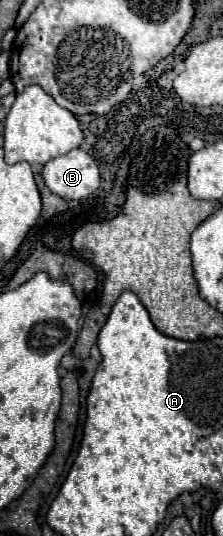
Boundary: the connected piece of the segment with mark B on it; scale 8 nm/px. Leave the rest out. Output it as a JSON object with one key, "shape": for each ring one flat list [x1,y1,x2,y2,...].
{"shape":[[79,148,49,160,41,174,45,186,65,200,89,198,99,188,99,168,95,160]]}

